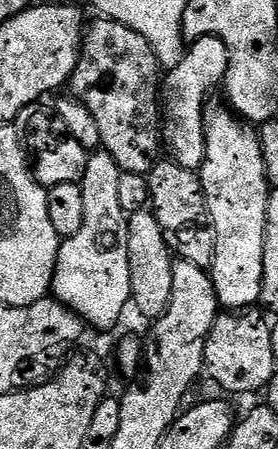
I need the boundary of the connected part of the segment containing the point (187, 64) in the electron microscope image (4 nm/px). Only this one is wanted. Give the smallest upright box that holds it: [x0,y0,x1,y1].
[162,35,230,171]

